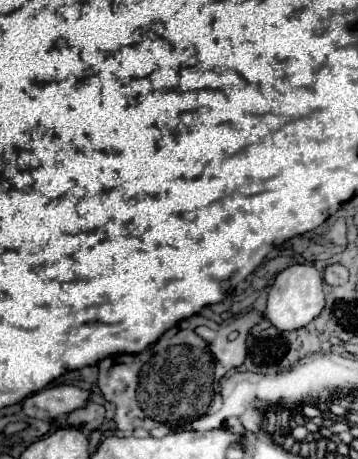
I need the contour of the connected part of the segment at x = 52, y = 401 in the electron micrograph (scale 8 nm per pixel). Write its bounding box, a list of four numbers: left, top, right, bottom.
[23,385,91,419]

